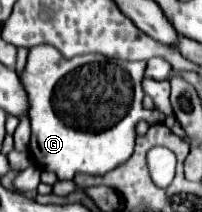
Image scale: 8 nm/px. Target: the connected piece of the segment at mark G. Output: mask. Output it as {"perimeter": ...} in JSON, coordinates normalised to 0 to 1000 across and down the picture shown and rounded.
{"perimeter":[[[257,212],[149,222],[99,373],[149,458],[158,646],[139,703],[188,797],[257,807],[287,844],[356,844],[386,816],[525,825],[624,769],[663,722],[673,580],[713,561],[743,580],[812,571],[792,524],[703,495],[713,316],[713,288],[614,316],[614,288],[475,250],[317,278]]]}

